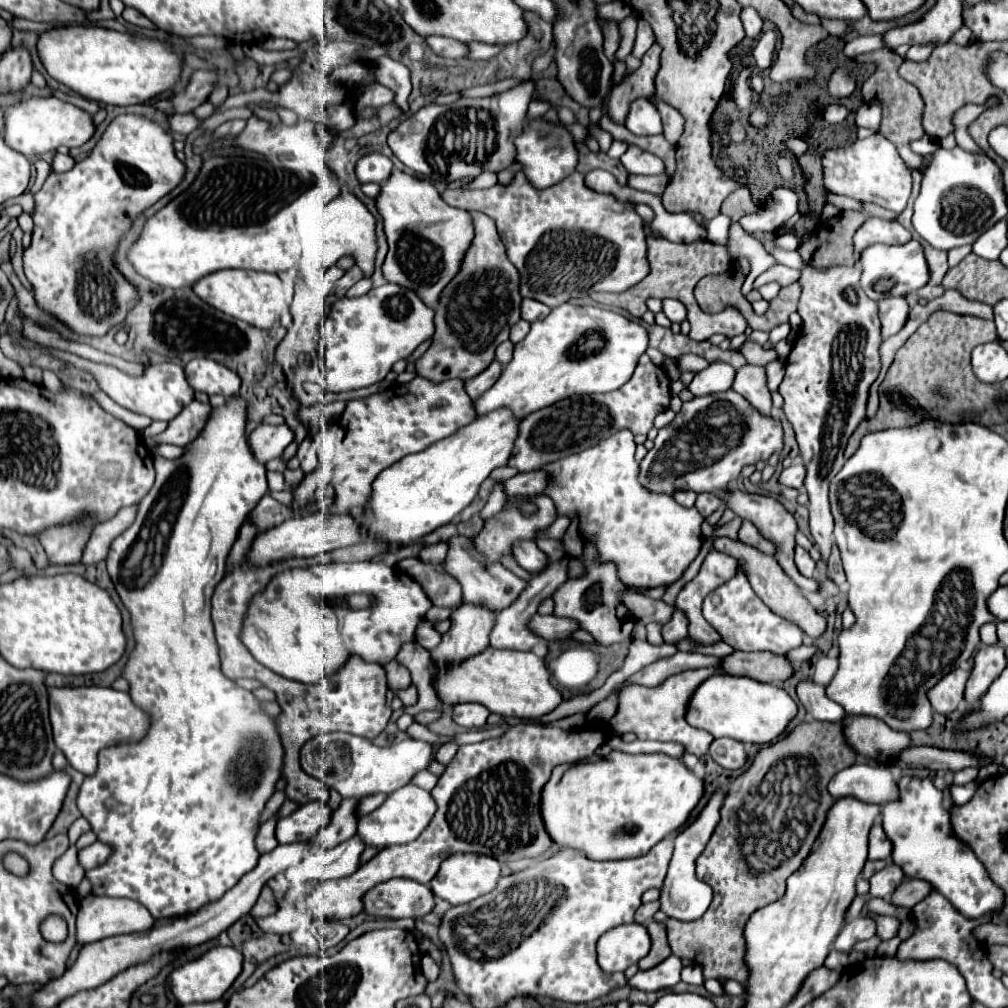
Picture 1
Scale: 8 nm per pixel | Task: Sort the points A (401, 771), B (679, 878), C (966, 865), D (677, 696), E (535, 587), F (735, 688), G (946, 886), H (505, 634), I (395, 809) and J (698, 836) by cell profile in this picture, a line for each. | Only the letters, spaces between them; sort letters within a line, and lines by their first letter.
A
B J
C G
D
E H
F
I

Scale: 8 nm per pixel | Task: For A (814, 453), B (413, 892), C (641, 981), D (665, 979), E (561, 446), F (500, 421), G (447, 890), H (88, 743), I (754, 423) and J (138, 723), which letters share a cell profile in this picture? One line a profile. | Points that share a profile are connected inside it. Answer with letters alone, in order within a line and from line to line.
A
B
C D
E
F
G
H J
I

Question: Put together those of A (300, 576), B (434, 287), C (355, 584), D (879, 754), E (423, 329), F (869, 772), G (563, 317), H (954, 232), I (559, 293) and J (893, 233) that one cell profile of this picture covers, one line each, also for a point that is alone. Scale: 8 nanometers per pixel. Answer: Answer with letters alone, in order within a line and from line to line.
A C
B
D
E
F
G
H
I
J

